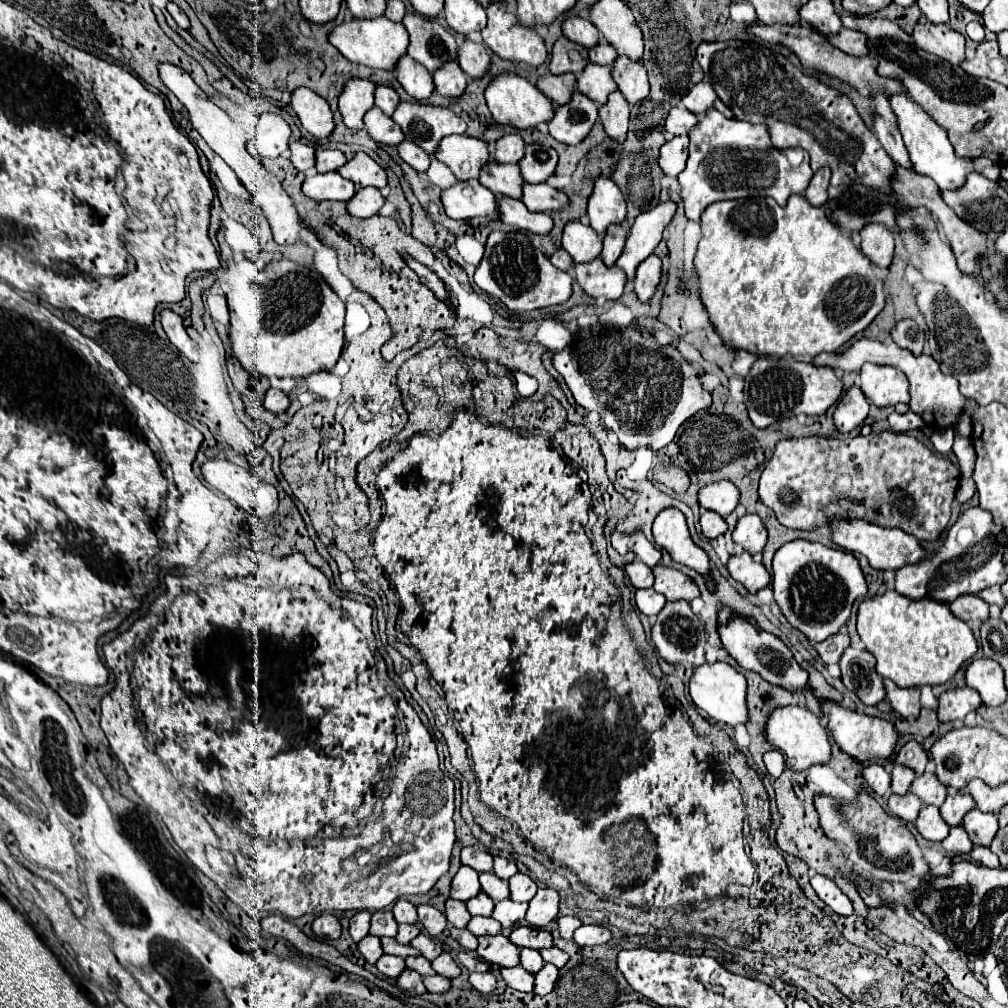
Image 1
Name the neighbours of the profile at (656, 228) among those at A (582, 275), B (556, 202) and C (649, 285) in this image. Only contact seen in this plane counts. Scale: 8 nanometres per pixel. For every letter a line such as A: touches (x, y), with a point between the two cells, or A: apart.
A: touches (623, 272)
B: apart
C: touches (639, 264)

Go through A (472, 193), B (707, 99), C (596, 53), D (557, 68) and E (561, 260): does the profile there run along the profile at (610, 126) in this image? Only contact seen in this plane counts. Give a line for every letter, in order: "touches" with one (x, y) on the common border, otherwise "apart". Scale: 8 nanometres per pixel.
A: apart
B: apart
C: apart
D: apart
E: apart

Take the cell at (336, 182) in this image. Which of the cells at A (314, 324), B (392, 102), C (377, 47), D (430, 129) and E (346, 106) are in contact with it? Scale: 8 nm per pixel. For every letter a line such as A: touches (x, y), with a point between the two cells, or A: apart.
A: apart
B: apart
C: apart
D: apart
E: apart

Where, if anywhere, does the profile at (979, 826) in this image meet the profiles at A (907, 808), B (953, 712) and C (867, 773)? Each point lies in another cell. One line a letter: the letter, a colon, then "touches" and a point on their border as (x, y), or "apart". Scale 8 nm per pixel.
A: apart
B: apart
C: apart

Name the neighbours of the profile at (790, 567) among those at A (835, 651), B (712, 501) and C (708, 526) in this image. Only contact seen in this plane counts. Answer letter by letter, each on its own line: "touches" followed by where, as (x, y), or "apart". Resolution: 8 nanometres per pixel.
A: touches (827, 637)
B: apart
C: apart

